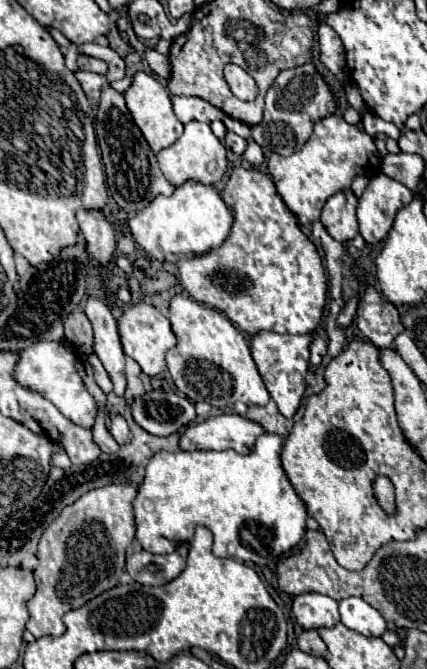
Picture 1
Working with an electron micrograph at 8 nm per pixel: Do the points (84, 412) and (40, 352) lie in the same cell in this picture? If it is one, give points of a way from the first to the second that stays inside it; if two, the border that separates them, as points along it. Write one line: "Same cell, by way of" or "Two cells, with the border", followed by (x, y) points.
Same cell, by way of (58, 383)

